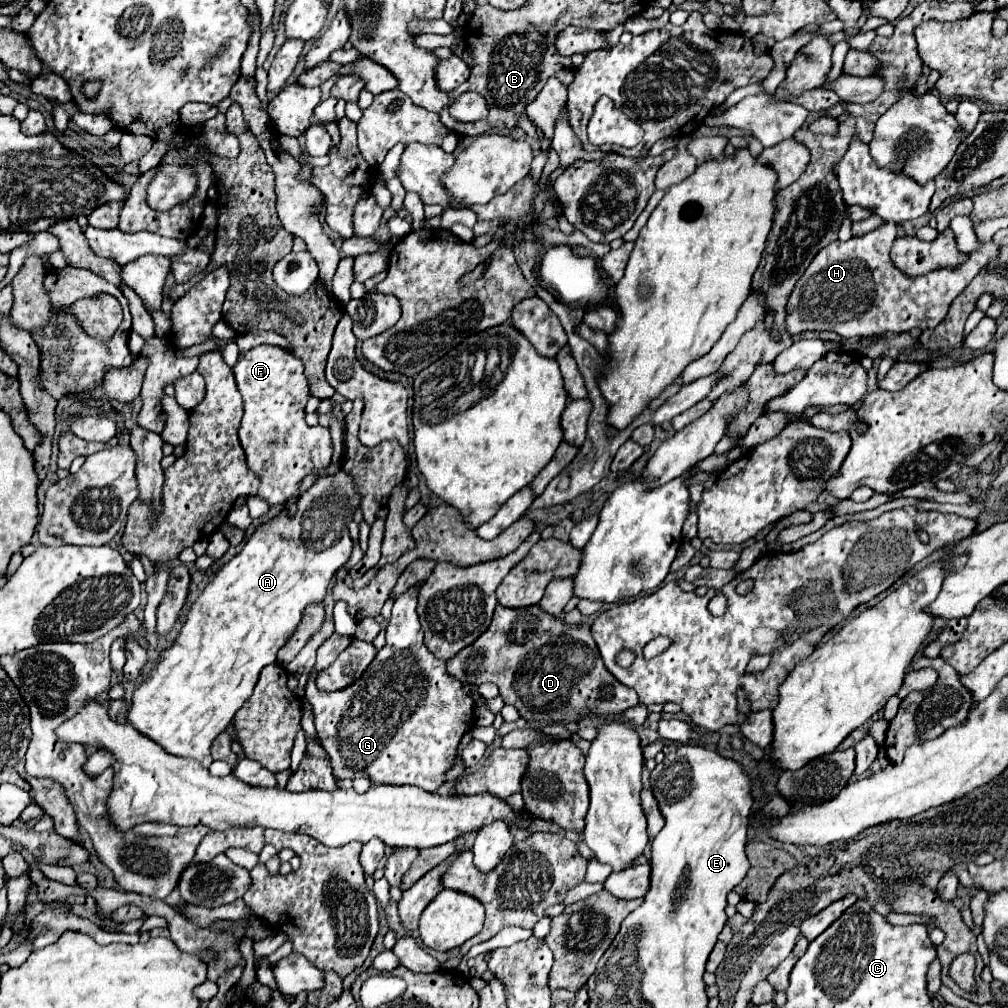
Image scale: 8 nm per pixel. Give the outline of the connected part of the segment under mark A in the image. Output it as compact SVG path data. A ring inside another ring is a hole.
M339 468L335 474L319 476L315 486L299 496L295 516L283 508L253 532L243 550L207 584L191 606L175 644L161 656L151 676L135 690L133 708L127 718L139 732L155 740L169 754L199 760L209 768L213 762L209 754L213 740L231 724L235 712L251 696L259 672L277 660L277 650L297 632L305 608L325 600L331 578L351 556L353 540L347 524L353 520L359 500L361 494L355 486L355 476Z

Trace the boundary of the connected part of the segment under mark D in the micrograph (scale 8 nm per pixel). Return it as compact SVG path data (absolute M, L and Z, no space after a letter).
M533 604L531 608L513 608L513 610L497 606L489 628L473 644L457 652L457 656L447 660L445 664L447 664L447 672L461 682L473 686L481 686L483 682L497 684L503 702L515 706L529 724L539 724L539 726L571 724L571 722L579 724L585 716L621 714L639 702L635 690L623 686L619 680L615 680L615 676L611 676L611 672L607 672L587 624L577 624L577 626L565 624L561 618L543 612L539 604Z

